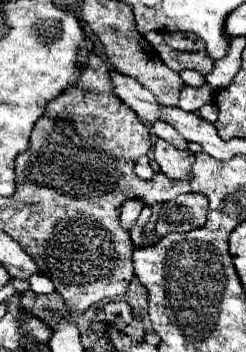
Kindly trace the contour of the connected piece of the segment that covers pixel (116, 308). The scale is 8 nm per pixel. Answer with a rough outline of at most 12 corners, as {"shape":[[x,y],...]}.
{"shape":[[128,301],[104,305],[104,317],[112,327],[124,329],[132,323]]}

